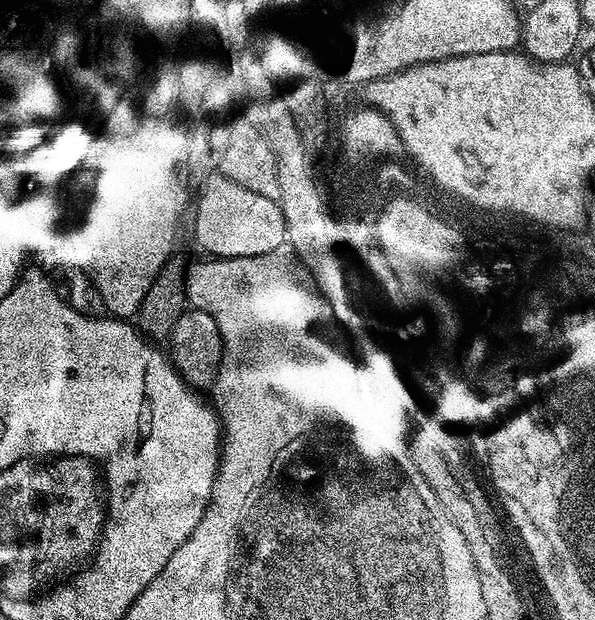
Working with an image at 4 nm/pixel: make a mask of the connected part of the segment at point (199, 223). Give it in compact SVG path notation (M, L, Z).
M217 172L203 181L196 208L194 236L207 255L217 259L257 257L279 251L287 241L285 216L276 200L256 194Z

